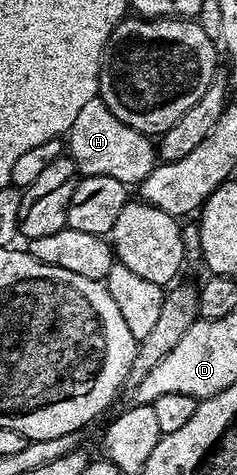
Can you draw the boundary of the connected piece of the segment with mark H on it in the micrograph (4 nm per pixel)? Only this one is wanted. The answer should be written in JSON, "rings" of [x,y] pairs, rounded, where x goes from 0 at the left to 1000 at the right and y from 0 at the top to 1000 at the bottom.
{"rings":[[[409,202],[380,208],[380,217],[346,225],[329,251],[312,251],[278,282],[278,314],[350,371],[464,368],[464,377],[574,394],[667,345],[667,314],[641,297],[629,282],[586,280],[565,267],[515,259],[515,251],[498,251],[498,242],[481,242],[481,234],[464,234],[464,225]]]}

